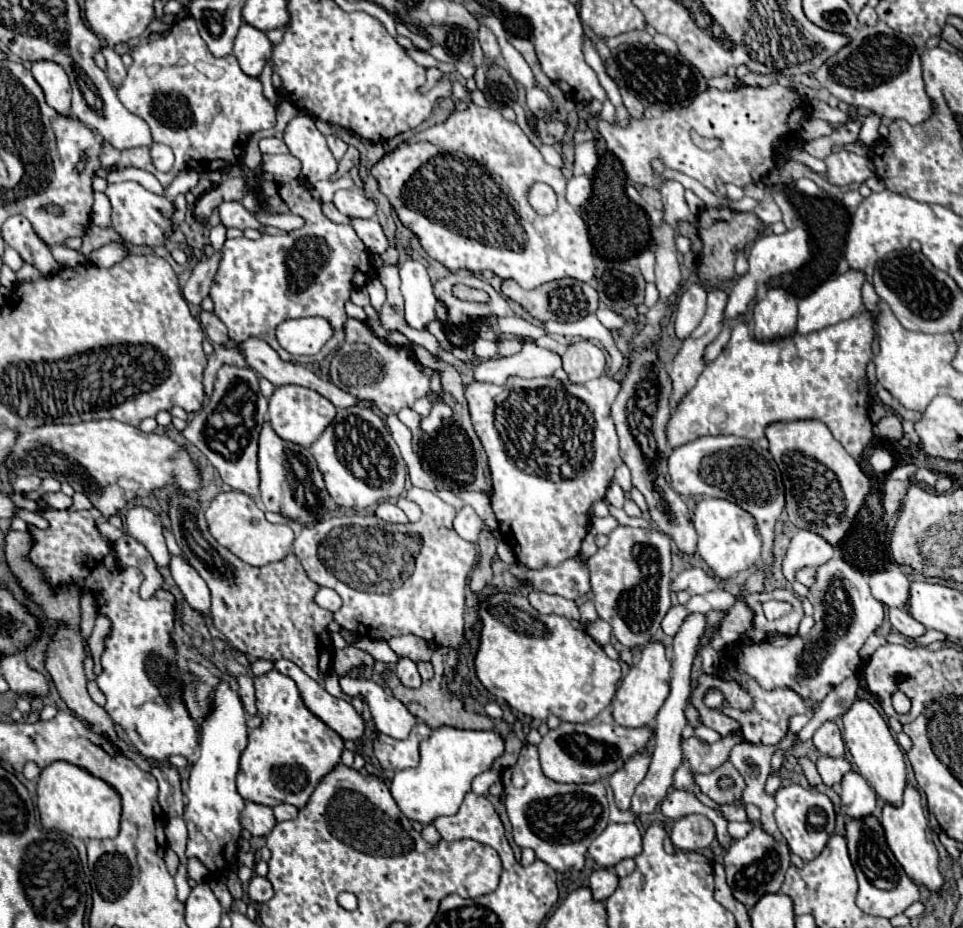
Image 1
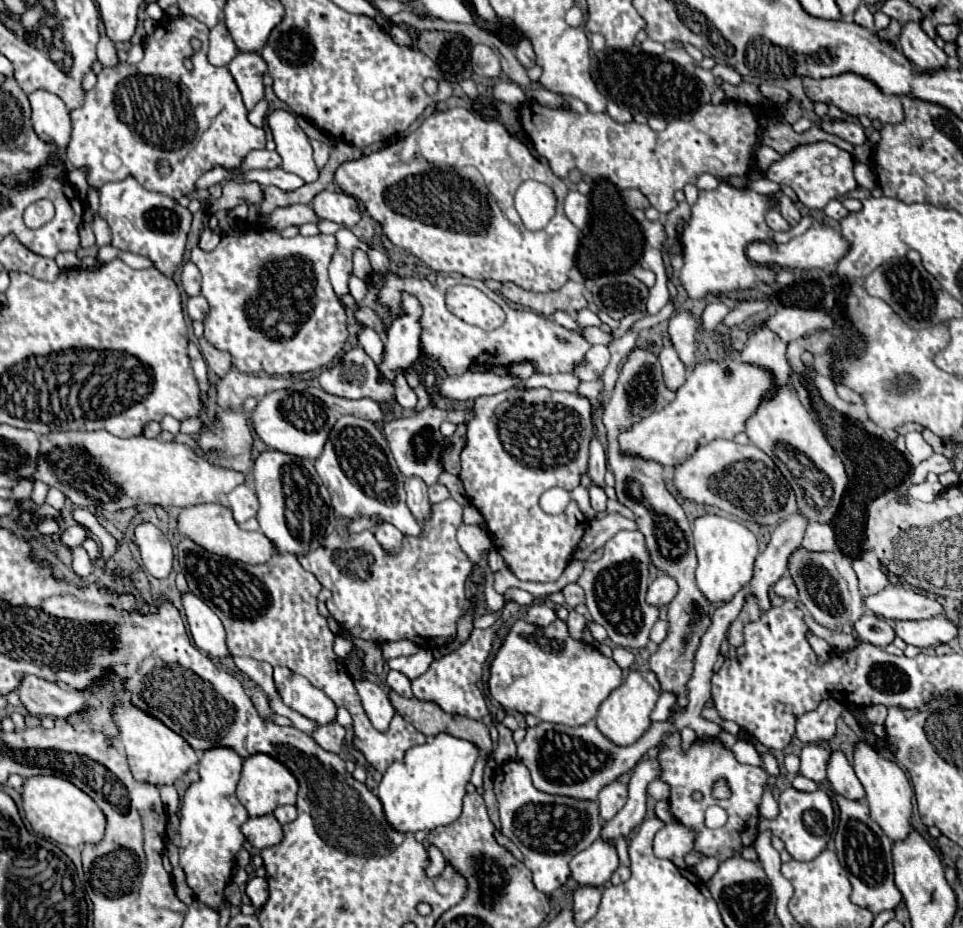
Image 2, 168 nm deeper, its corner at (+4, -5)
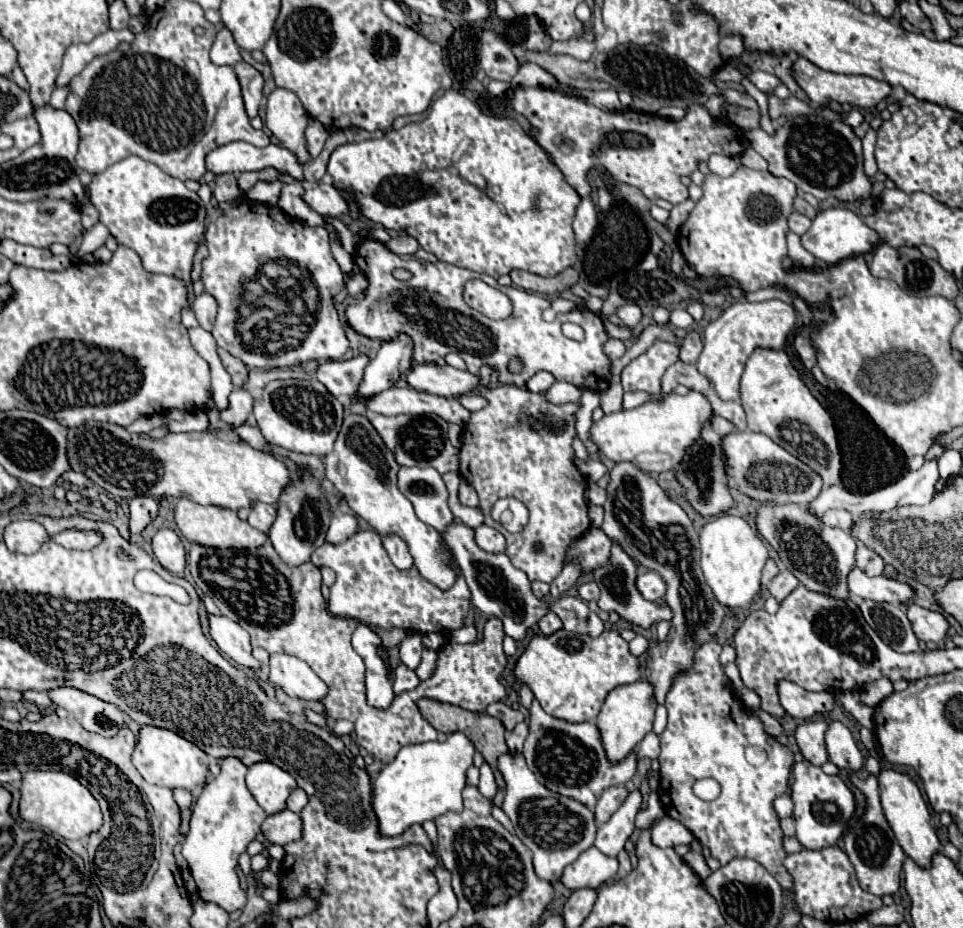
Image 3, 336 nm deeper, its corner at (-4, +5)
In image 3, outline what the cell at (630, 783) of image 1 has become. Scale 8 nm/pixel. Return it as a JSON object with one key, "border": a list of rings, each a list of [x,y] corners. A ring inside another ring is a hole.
{"border":[[[615,786],[615,788],[609,788],[607,792],[603,792],[603,796],[599,798],[599,802],[593,810],[595,822],[599,822],[599,824],[607,822],[619,810],[619,806],[625,802],[627,794],[629,792],[625,790],[625,786]]]}

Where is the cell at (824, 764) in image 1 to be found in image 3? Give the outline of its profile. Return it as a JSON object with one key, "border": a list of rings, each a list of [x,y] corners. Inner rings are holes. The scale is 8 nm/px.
{"border":[[[805,720],[795,728],[795,740],[799,744],[799,750],[807,760],[811,760],[811,764],[823,766],[829,760],[827,748],[823,744],[825,730],[827,730],[825,720]]]}

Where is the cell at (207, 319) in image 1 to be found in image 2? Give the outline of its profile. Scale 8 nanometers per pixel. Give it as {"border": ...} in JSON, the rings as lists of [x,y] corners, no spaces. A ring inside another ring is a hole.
{"border":[[[201,338],[199,346],[201,346],[201,354],[203,354],[209,370],[217,376],[225,376],[227,370],[231,368],[231,354],[227,354],[225,350],[215,348],[207,338]]]}

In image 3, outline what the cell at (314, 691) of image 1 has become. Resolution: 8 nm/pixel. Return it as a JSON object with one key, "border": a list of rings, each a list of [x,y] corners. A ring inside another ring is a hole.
{"border":[[[291,654],[269,656],[269,680],[273,686],[283,688],[285,694],[301,700],[321,700],[327,694],[327,686],[309,664]]]}

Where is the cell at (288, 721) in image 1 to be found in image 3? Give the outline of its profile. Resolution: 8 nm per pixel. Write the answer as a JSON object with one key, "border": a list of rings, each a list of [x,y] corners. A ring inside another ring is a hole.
{"border":[[[259,762],[249,766],[247,788],[267,814],[277,814],[285,810],[287,796],[297,788],[297,784],[295,778],[279,766],[271,762]]]}

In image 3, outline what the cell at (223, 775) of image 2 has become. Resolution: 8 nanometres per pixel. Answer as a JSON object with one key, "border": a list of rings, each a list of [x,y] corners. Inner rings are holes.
{"border":[[[221,760],[221,774],[215,780],[207,782],[193,806],[191,828],[183,842],[183,858],[189,864],[199,898],[213,902],[227,912],[241,910],[245,904],[245,892],[239,886],[235,866],[239,856],[247,850],[249,842],[255,840],[263,820],[267,818],[263,808],[259,808],[249,788],[245,786],[245,774],[247,766],[239,760]]]}

